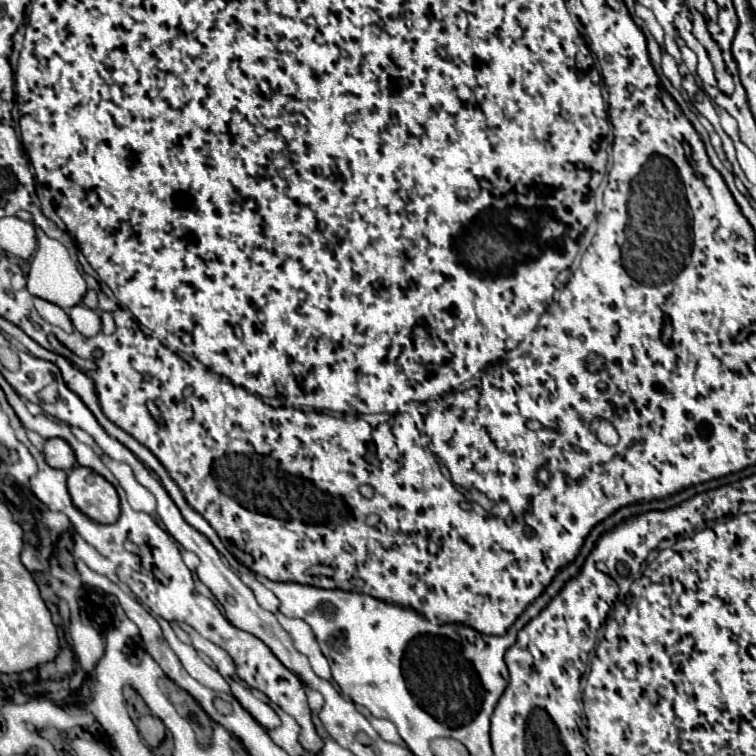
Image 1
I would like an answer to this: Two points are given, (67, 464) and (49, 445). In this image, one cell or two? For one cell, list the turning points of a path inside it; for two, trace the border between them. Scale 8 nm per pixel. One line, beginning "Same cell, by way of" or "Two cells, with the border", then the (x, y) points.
Same cell, by way of (59, 453)

